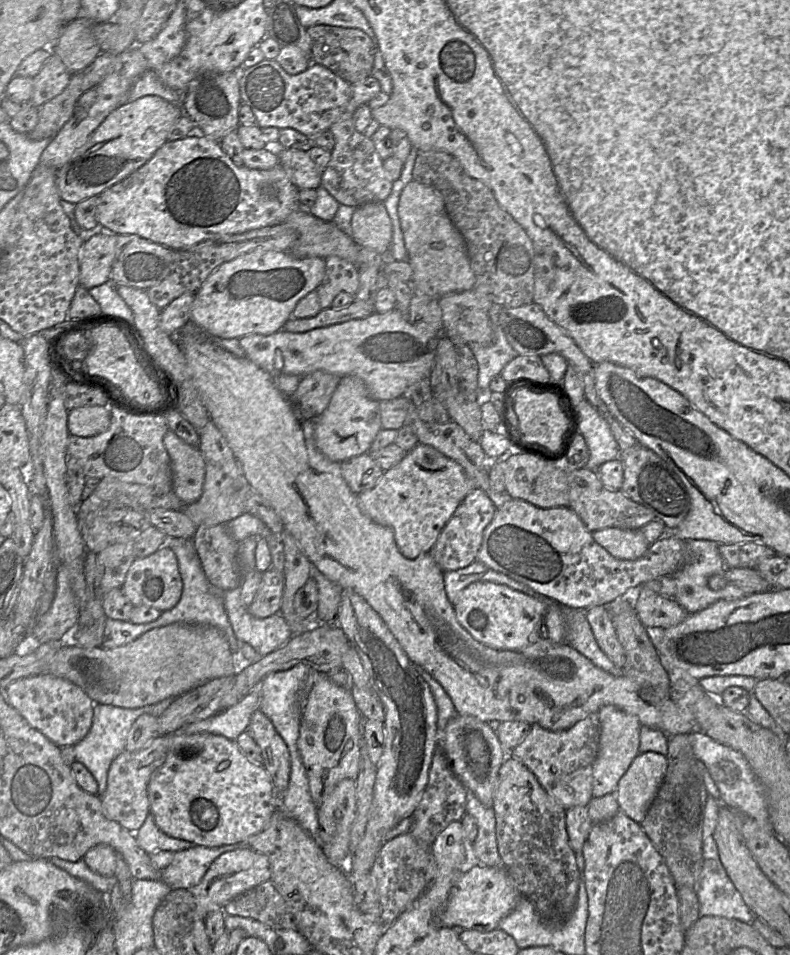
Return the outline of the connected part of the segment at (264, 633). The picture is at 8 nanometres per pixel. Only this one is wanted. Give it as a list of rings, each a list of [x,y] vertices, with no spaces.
[[[240,588],[223,592],[224,608],[237,640],[249,644],[260,657],[283,646],[293,633],[280,614],[255,618],[240,599]]]

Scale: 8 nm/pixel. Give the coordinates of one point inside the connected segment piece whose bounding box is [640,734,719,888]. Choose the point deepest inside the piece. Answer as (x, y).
(674, 821)

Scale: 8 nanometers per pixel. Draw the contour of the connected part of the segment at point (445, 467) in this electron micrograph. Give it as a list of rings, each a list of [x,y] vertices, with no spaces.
[[[418,443],[388,471],[377,485],[358,495],[362,513],[374,522],[390,528],[400,553],[416,559],[428,553],[453,513],[476,487],[464,469],[432,446]]]

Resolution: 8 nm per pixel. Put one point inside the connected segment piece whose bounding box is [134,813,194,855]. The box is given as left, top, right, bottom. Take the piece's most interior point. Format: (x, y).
(149, 837)

